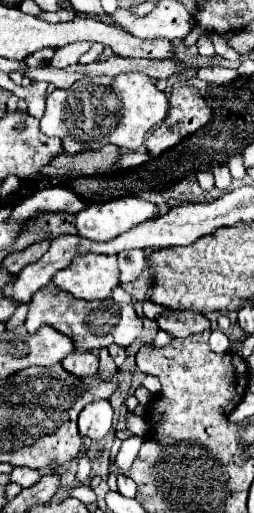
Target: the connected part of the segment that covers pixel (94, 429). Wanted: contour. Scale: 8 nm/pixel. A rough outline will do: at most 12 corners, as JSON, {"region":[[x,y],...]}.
{"region":[[95,400],[79,414],[79,434],[101,440],[113,420],[109,400]]}

